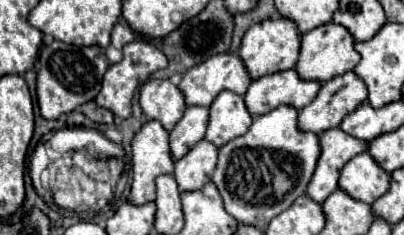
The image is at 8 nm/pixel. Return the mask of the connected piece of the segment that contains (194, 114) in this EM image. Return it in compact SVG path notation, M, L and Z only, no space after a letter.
M187 106L183 118L171 130L171 154L175 160L183 158L199 140L203 140L209 122L209 108Z

